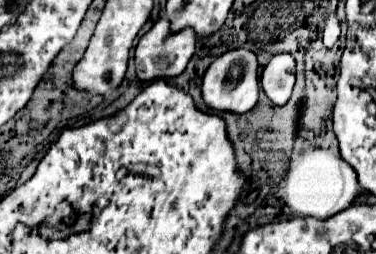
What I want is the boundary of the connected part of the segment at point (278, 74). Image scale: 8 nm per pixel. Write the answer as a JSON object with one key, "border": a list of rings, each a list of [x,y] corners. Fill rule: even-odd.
{"border":[[[278,53],[264,67],[260,83],[274,105],[284,105],[290,99],[294,87],[294,73],[296,73],[296,61],[292,53]]]}

